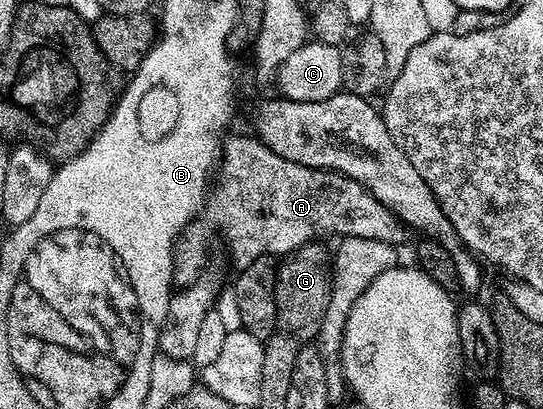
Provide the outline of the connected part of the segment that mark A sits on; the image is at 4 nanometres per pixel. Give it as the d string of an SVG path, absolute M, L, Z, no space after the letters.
M229 136L208 200L198 219L193 220L176 242L172 279L177 290L191 289L197 284L208 265L208 248L219 233L228 244L235 268L241 270L259 257L280 259L309 241L328 239L324 237L335 233L340 239L366 237L400 247L408 237L407 232L404 222L354 179L282 159L282 155L274 155L255 136Z

